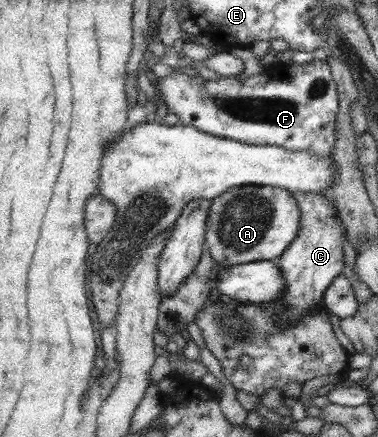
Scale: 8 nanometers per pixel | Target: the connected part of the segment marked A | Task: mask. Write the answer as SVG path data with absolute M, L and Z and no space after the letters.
M242 185L212 200L204 248L220 270L247 262L276 260L298 236L299 222L299 206L290 191L273 186Z

